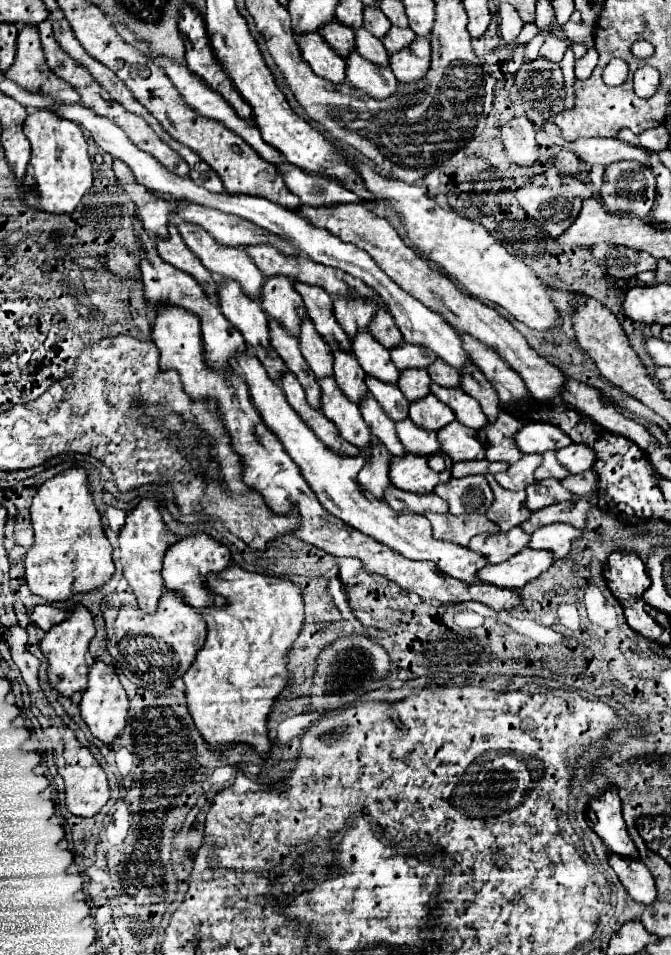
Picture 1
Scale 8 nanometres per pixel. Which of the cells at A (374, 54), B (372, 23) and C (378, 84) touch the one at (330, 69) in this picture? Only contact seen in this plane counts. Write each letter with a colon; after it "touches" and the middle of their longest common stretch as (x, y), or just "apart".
A: apart
B: apart
C: touches (344, 69)

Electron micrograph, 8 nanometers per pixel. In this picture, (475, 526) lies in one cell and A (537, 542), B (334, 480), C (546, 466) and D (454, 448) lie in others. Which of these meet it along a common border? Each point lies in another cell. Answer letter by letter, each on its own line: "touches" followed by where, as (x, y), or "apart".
A: apart
B: touches (438, 538)
C: apart
D: apart

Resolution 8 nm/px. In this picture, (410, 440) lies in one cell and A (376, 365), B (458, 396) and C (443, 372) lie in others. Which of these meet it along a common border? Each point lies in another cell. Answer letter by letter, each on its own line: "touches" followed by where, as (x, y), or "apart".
A: apart
B: apart
C: apart

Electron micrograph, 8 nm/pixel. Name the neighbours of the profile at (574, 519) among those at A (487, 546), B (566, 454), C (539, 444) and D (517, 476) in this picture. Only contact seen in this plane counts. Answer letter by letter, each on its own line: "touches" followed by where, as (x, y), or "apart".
A: touches (524, 531)
B: apart
C: apart
D: apart

